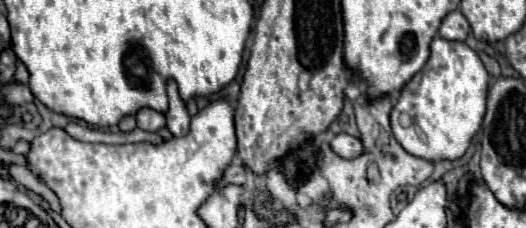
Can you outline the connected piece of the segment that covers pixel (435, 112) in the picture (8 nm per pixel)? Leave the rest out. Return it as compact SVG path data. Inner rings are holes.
M436 36L430 48L432 54L426 66L402 88L398 102L392 108L392 132L400 146L416 158L430 162L458 160L466 154L474 134L482 126L490 76L478 54L464 42L450 42ZM402 112L412 116L408 128L402 128L398 122Z

